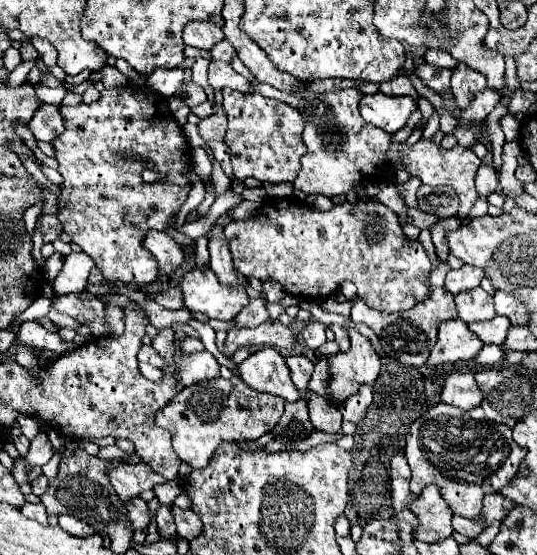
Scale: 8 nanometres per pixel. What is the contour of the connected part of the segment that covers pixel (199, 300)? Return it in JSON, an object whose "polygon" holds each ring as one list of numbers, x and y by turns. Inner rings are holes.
{"polygon":[[194,269,184,275,180,289,184,293,184,305,190,311,200,311,212,319,232,321,242,311,250,297,246,289,220,285,212,269]]}

